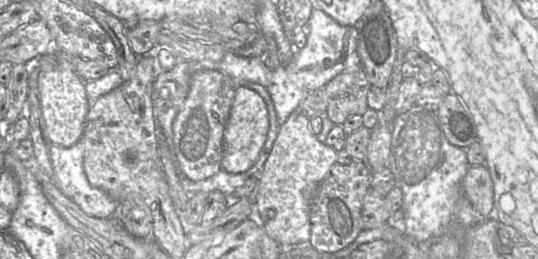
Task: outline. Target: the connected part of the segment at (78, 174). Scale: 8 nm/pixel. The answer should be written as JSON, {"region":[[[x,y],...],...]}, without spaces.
{"region":[[[81,139],[71,147],[50,144],[49,155],[54,182],[83,212],[96,218],[117,216],[120,202],[92,186],[84,171],[84,144]]]}

